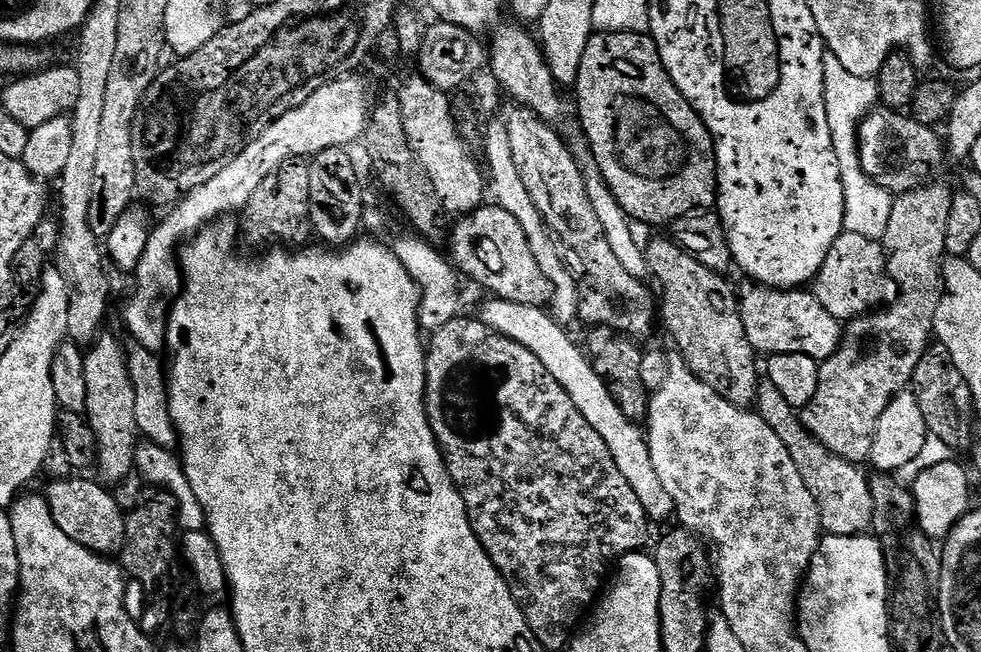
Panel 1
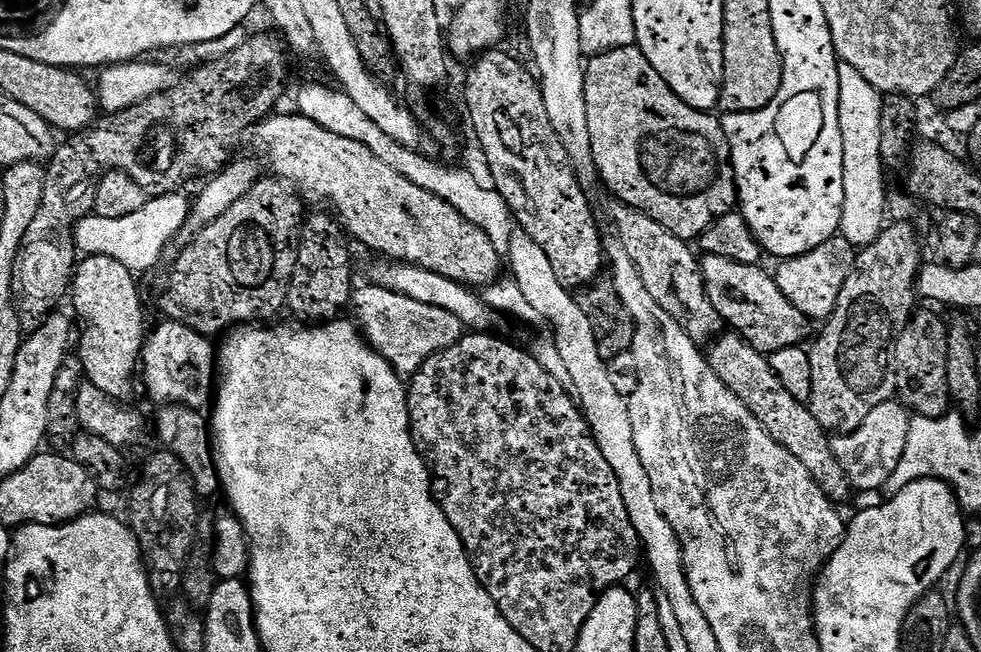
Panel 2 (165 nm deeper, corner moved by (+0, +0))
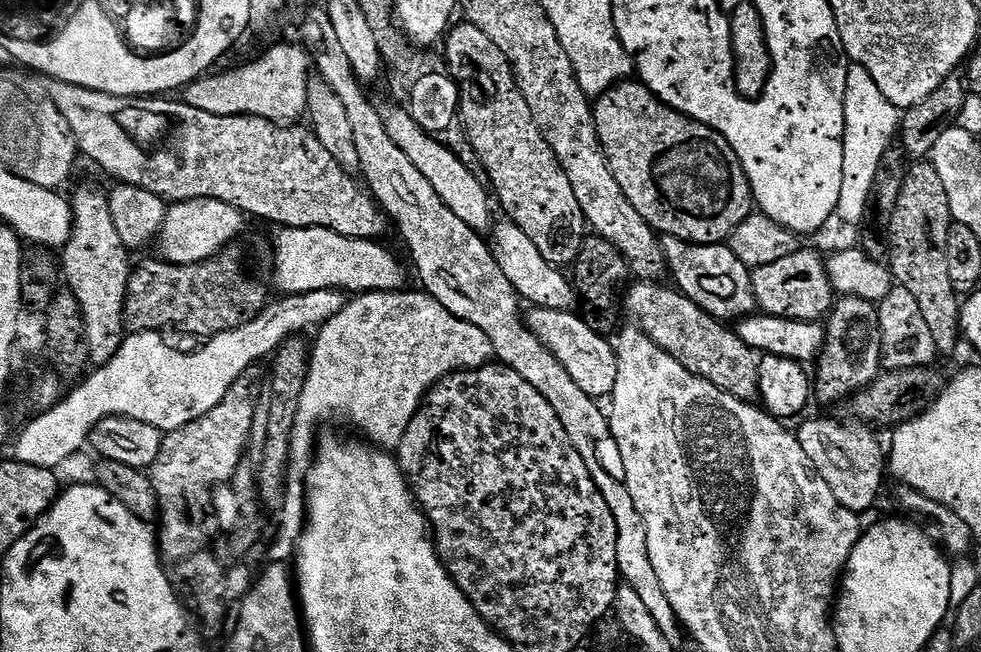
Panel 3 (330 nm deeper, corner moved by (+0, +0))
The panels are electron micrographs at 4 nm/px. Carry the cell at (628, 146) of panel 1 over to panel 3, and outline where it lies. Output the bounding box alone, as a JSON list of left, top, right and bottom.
[592,82,754,244]

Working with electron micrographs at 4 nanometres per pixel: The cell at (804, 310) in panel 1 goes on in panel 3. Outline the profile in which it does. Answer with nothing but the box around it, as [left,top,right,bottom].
[660,236,757,322]

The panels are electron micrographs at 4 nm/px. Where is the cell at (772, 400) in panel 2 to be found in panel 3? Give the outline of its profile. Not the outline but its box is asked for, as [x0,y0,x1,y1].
[622,282,760,402]

